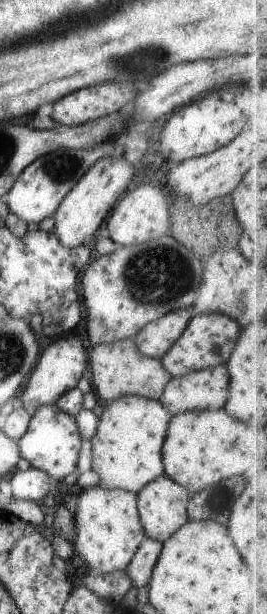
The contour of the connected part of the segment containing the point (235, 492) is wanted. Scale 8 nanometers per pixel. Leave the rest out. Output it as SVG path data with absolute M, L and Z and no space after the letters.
M230 477L191 495L188 516L191 520L215 520L227 525L235 499L245 489L245 479Z

